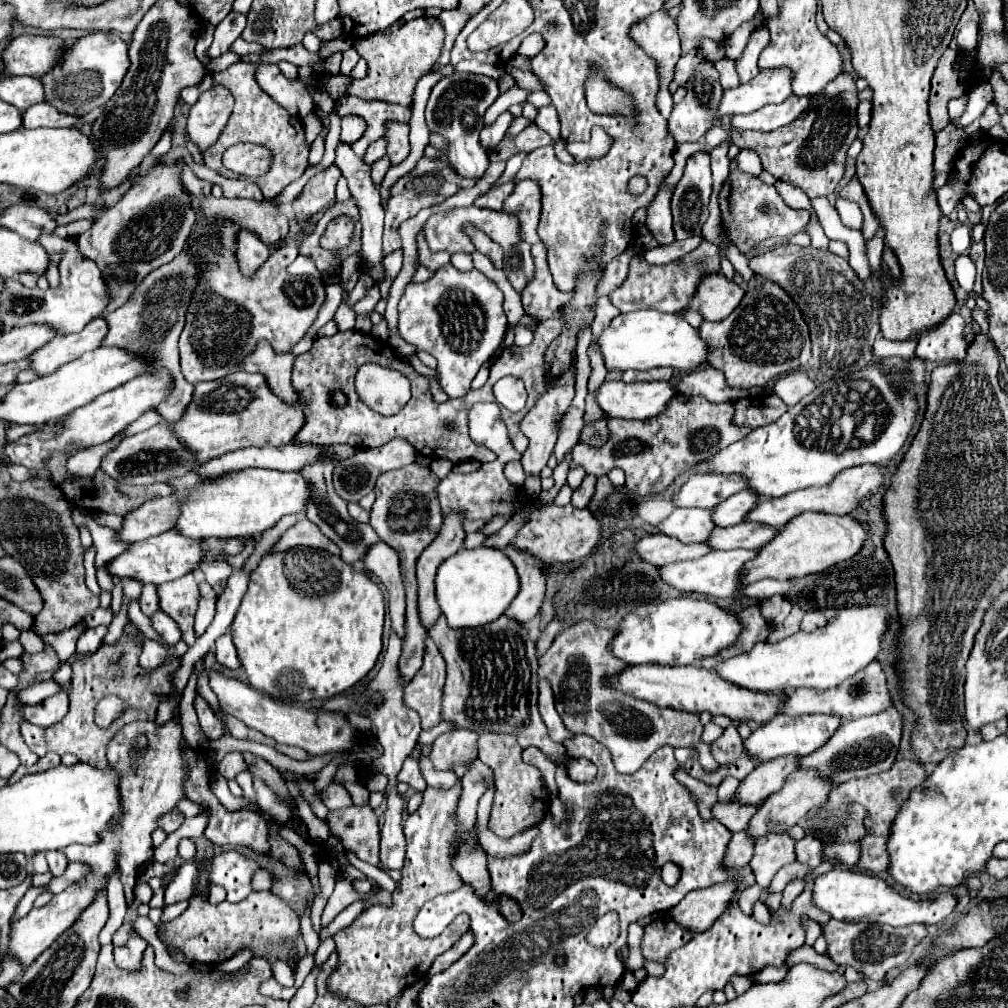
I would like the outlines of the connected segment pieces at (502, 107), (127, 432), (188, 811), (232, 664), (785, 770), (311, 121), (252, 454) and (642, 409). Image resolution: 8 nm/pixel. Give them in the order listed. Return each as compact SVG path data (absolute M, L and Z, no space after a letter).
M512 87L510 91L506 91L506 93L502 93L496 101L494 101L494 105L486 111L486 117L484 117L484 123L488 125L492 125L494 121L496 121L496 117L502 113L502 111L506 111L510 105L514 105L514 103L522 103L522 101L526 101L526 97L528 97L528 91L524 91L522 87Z
M153 410L147 411L140 418L138 418L135 422L133 422L128 427L126 427L122 431L122 433L126 437L130 437L132 435L135 435L137 432L141 432L141 431L144 431L144 430L152 427L153 419L156 421L156 418L154 416L156 416L156 415L153 415Z
M180 801L176 807L178 807L178 811L180 811L184 817L196 817L198 813L202 813L202 807L196 805L196 803L192 803L192 801Z
M226 633L224 637L216 639L216 647L214 647L216 659L220 665L228 667L228 669L240 669L240 659L236 655L236 647L232 643L232 635Z
M780 757L776 761L760 763L746 779L740 781L736 789L736 801L740 805L758 807L768 795L784 785L784 777L796 771L796 757Z
M313 112L304 117L302 122L304 125L306 141L308 145L311 146L311 143L314 141L314 139L320 134L322 125Z
M282 445L282 447L250 447L226 453L212 461L200 465L200 473L208 473L208 477L216 477L216 473L228 473L232 469L276 469L276 471L300 471L300 467L318 461L324 453L318 453L318 447L312 445Z
M608 379L598 387L596 403L608 417L650 419L662 413L676 393L676 387L666 381L624 383Z

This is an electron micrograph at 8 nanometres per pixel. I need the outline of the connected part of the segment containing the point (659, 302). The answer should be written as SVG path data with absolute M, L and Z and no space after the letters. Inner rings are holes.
M702 241L700 247L696 247L694 251L686 253L684 257L680 257L674 263L668 265L650 265L642 255L632 257L630 261L630 273L628 279L624 281L624 285L620 289L616 289L616 293L610 295L612 303L620 309L620 313L630 313L636 309L658 309L664 313L682 313L686 309L690 309L690 301L698 289L698 283L702 277L706 275L714 275L720 271L720 249L714 243ZM704 257L706 261L700 267L694 267L692 263Z

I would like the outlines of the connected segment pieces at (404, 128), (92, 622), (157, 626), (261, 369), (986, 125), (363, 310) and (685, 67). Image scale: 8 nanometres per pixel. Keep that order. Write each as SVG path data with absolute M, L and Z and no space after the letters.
M388 121L386 123L386 133L384 139L386 143L386 155L390 157L392 165L402 163L408 153L410 153L410 143L408 143L408 123L400 123L400 121Z
M98 607L94 613L90 613L88 617L84 617L84 625L86 627L110 625L110 621L112 621L112 611L110 609L102 609L102 607Z
M156 611L152 617L150 617L150 623L152 623L152 629L170 645L178 643L180 641L180 629L176 629L176 623L162 611Z
M260 341L260 345L256 347L256 353L244 359L242 369L248 373L264 375L272 393L276 393L276 397L280 397L284 403L294 405L298 401L298 393L292 387L294 359L296 355L292 353L284 357L276 357L276 353L272 353L272 347L266 341Z
M988 105L988 109L984 111L984 115L980 117L980 125L982 125L982 131L988 131L990 127L994 127L996 123L1000 123L1000 113L996 109L996 105Z
M374 285L374 287L368 291L368 295L366 295L362 301L358 301L352 309L354 309L356 315L366 317L366 315L370 315L370 313L374 311L374 305L376 305L378 301L380 301L380 291L378 291L378 287Z
M692 49L692 51L688 51L686 55L682 55L680 61L676 63L676 75L674 75L674 81L682 87L682 85L688 81L688 77L692 75L694 67L696 67L702 59L704 59L704 55L702 55L698 49Z

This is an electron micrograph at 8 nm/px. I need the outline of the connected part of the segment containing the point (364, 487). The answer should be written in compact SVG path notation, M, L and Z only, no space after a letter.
M400 437L390 439L386 445L376 447L376 449L360 449L356 455L348 457L348 461L342 461L340 465L336 465L336 469L334 469L334 489L346 501L360 501L368 491L374 489L376 477L380 473L390 471L390 469L398 469L398 467L406 467L412 461L416 461L416 449L406 439L400 439Z

